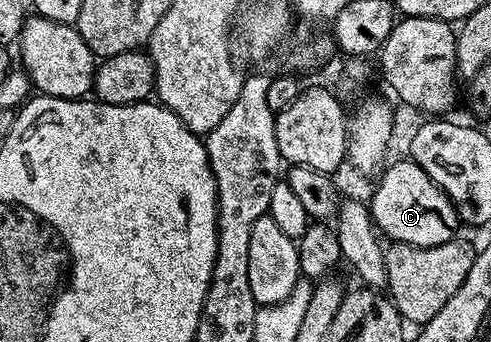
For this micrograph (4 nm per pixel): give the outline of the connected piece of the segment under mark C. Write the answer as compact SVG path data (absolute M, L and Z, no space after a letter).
M418 170L414 174L390 174L378 182L374 199L369 199L368 209L374 225L390 242L403 242L413 246L435 246L450 242L459 233L460 223L454 202L441 186Z

